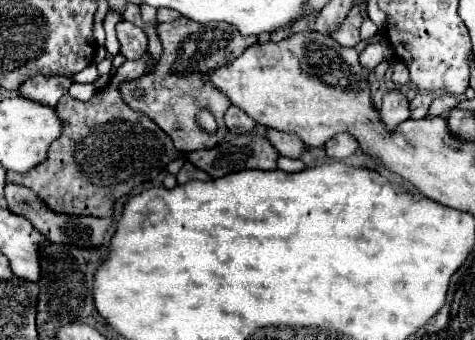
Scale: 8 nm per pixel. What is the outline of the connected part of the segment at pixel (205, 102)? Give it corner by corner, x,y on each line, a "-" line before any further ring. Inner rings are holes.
181,16
169,24
157,24
157,36
163,46
163,54
157,62
157,70
153,70
153,74
141,76
137,80
119,84
119,94
121,94
123,102
129,102
129,108
145,114
163,132
167,132
177,150
193,152
193,150
213,148
229,132
223,124
223,114
231,102
221,90
217,90
215,86
207,86
209,74
217,66
225,66
225,64
233,62
233,58
237,58
245,48
253,46
257,42
257,38
241,36
239,30
229,24
221,24
221,22
199,24
185,16
-
135,88
143,88
145,96
135,98
133,96
-
201,108
209,108
215,114
215,118
219,122
217,134
207,134
197,126
195,112

